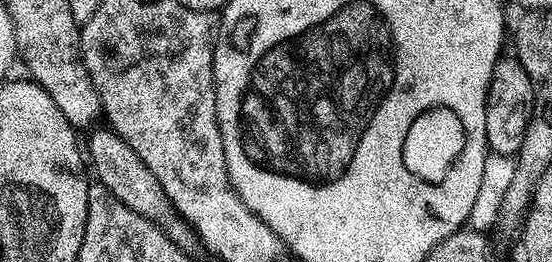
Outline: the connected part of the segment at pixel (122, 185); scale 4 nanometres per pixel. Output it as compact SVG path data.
M102 128L92 131L90 134L89 150L87 146L87 154L91 156L91 162L97 176L96 181L103 187L107 188L116 199L127 206L133 212L136 212L145 220L151 220L156 226L164 232L164 235L173 234L173 238L177 238L177 234L192 234L195 230L184 217L182 217L174 205L171 204L170 197L163 189L163 184L159 183L159 178L139 159L138 153L129 146L123 139L114 133L112 129Z

